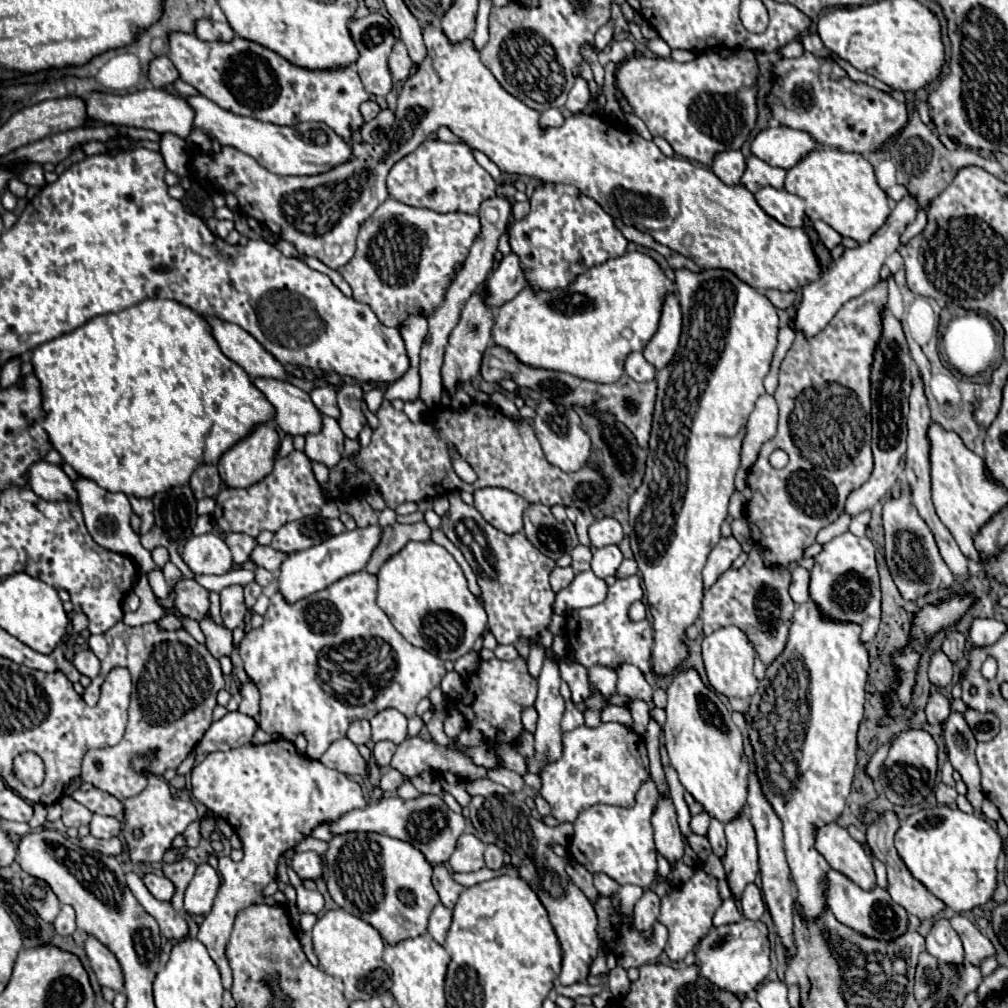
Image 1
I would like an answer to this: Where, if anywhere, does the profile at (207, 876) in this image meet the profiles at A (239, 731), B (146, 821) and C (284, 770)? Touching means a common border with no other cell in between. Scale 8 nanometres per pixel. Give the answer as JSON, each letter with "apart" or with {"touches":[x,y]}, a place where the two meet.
{"A":"apart","B":"apart","C":{"touches":[217,891]}}

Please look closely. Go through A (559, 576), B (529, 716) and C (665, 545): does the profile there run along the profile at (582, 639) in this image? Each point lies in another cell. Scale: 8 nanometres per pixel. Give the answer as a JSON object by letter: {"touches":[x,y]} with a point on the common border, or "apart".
{"A":"apart","B":"apart","C":{"touches":[652,645]}}

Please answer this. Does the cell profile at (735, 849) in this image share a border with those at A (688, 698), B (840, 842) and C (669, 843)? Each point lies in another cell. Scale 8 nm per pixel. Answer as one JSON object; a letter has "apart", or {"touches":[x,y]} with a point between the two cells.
{"A":{"touches":[735,816]},"B":"apart","C":"apart"}

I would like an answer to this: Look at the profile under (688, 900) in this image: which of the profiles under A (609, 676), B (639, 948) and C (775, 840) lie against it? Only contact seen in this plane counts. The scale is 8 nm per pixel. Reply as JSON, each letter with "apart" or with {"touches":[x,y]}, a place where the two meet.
{"A":"apart","B":{"touches":[667,932]},"C":"apart"}

